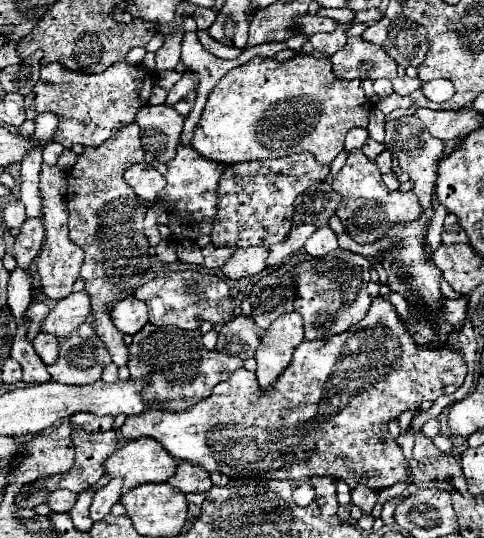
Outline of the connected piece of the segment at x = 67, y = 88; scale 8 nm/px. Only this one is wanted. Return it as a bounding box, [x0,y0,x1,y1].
[26,58,154,148]

